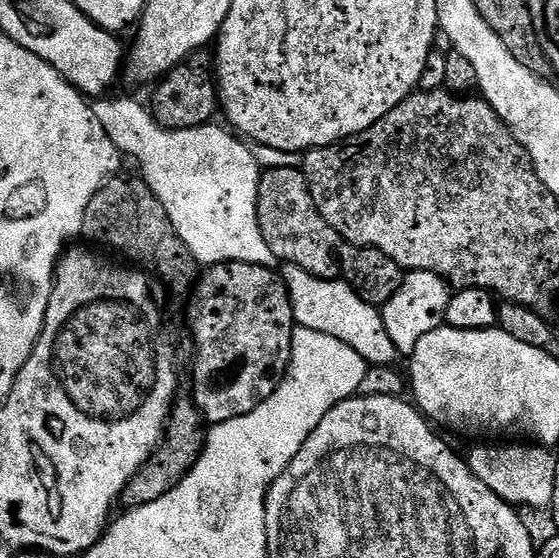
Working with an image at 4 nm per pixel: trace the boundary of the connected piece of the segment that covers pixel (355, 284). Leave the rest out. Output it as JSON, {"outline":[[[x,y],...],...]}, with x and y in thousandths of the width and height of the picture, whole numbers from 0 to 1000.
{"outline":[[[497,297],[462,323],[462,400],[465,416],[499,471],[535,475],[544,487],[583,500],[606,500],[628,513],[660,547],[683,552],[708,529],[723,486],[687,452],[631,441],[572,387],[538,303]]]}

